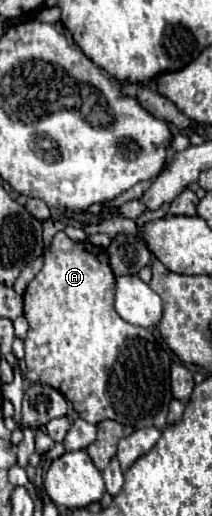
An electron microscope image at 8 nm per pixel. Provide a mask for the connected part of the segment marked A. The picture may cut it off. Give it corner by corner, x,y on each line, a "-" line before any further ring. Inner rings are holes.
56,233
50,247
44,249
44,265
30,281
24,293
24,315
30,325
26,345
26,377
58,389
82,419
98,425
104,419
142,427
166,427
170,393
170,355
162,349
152,331
124,321
114,311
114,273
108,267
108,255
90,241
72,241
66,233

